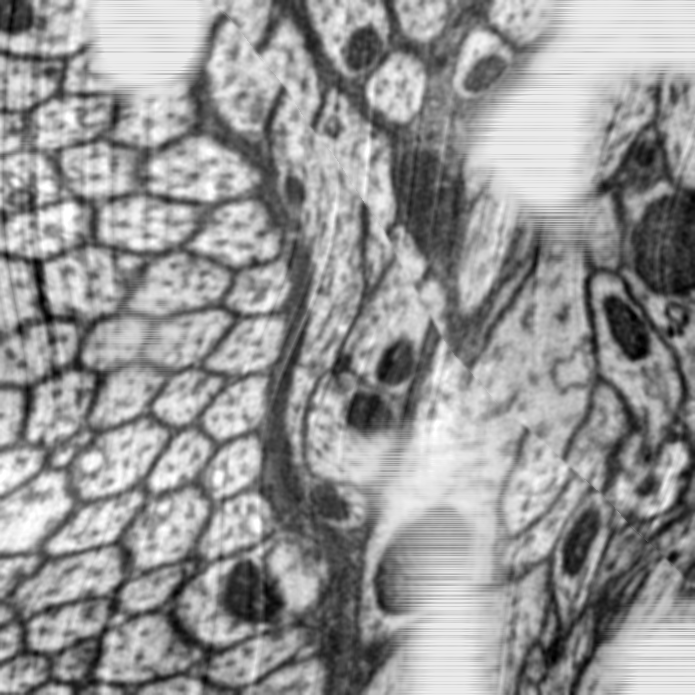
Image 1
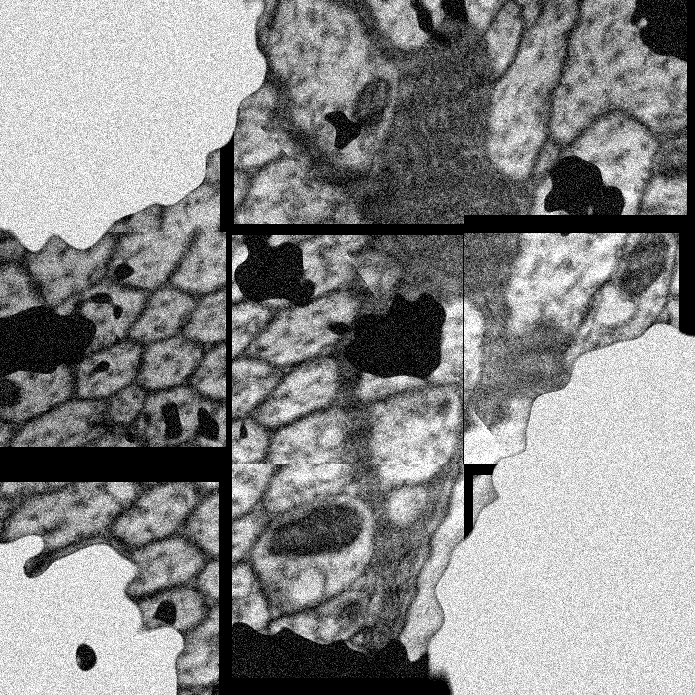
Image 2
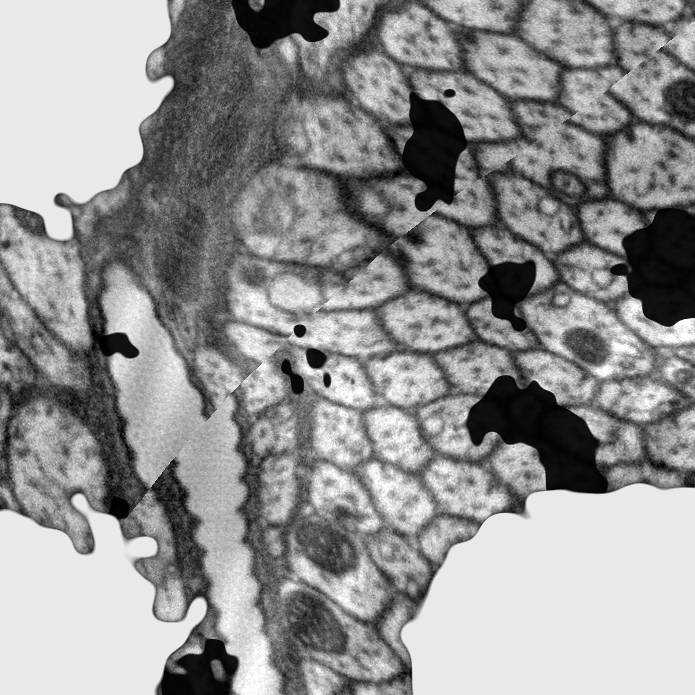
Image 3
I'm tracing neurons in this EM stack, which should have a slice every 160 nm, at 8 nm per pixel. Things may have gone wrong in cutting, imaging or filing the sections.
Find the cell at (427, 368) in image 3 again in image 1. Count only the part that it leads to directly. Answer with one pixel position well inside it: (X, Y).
(185, 396)

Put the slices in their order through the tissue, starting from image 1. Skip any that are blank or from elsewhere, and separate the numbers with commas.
1, 2, 3

